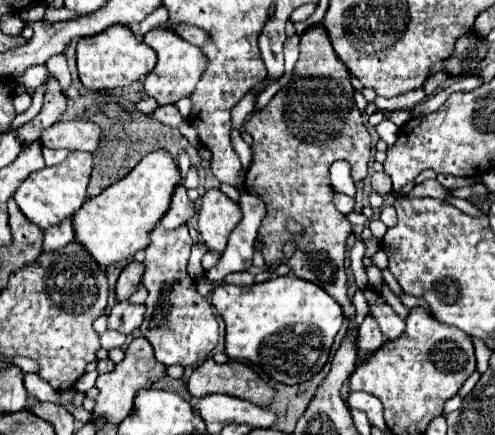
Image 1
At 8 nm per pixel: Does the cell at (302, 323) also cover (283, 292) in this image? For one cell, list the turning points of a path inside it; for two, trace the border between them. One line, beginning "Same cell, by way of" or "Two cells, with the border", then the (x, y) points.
Same cell, by way of (295, 309)

